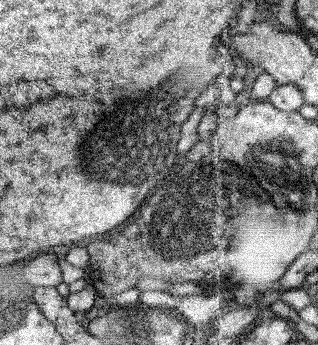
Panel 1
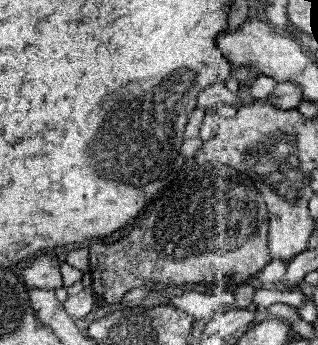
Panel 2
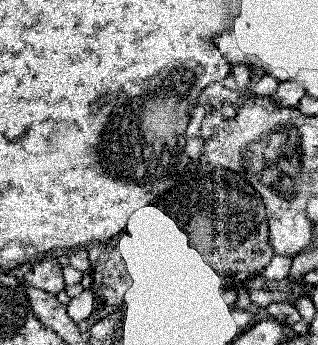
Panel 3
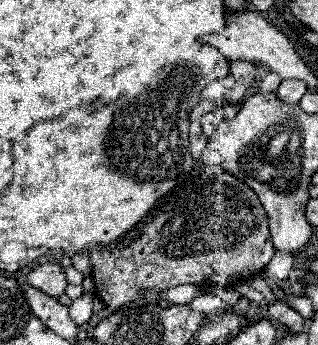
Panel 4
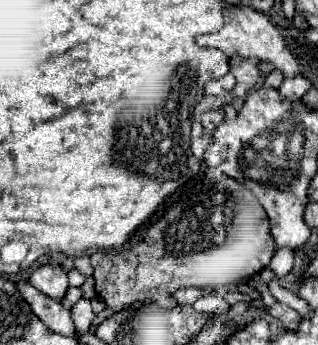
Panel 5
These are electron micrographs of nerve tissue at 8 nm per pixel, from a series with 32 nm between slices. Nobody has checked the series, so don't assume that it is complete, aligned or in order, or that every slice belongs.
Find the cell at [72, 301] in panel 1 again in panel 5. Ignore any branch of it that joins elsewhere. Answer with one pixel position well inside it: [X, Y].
[82, 314]

